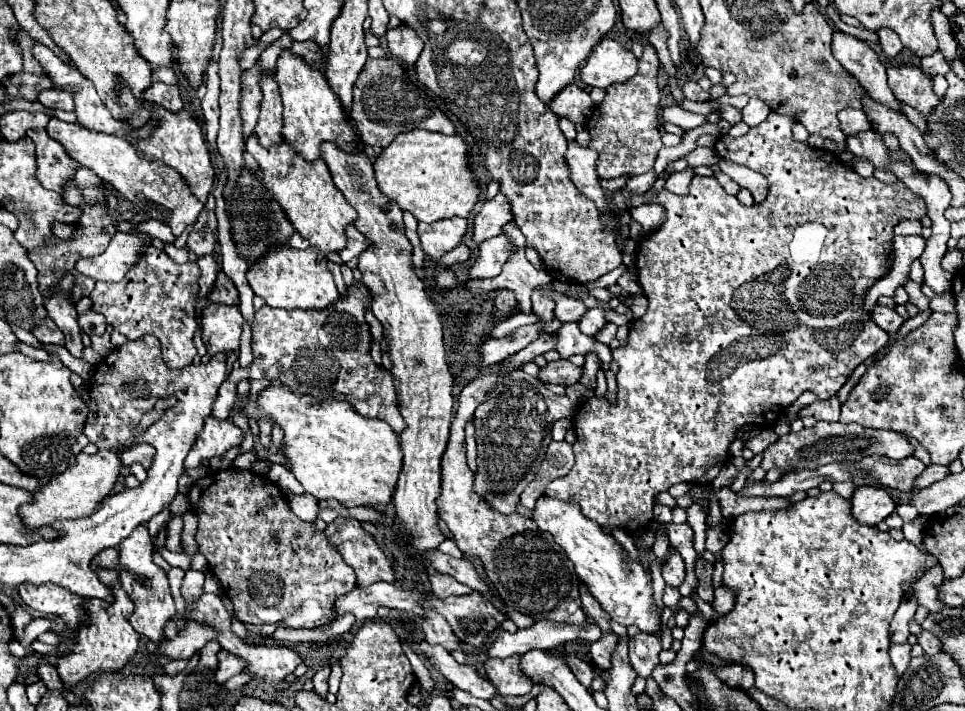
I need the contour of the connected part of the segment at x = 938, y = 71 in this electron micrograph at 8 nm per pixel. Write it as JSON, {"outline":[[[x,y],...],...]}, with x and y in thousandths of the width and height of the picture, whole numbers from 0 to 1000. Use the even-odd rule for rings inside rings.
{"outline":[[[973,72],[967,75],[967,77],[963,77],[963,80],[956,80],[952,94],[954,94],[956,103],[961,103],[963,108],[969,108],[969,105],[981,105],[981,100],[983,100],[983,91],[981,91],[981,86],[977,83],[977,77],[975,77]]]}

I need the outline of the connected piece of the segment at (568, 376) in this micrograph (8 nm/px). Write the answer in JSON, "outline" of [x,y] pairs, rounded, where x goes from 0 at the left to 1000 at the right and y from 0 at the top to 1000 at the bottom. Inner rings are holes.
{"outline":[[[575,508],[575,511],[567,511],[565,516],[561,516],[559,533],[563,539],[573,539],[573,541],[596,541],[602,530],[602,519],[592,513],[590,508]]]}

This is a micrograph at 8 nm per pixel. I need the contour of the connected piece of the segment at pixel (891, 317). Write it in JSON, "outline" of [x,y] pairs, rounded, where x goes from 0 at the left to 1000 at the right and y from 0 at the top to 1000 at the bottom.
{"outline":[[[907,429],[907,435],[903,437],[903,449],[921,471],[925,471],[936,454],[936,446],[927,435],[921,435],[917,429]]]}

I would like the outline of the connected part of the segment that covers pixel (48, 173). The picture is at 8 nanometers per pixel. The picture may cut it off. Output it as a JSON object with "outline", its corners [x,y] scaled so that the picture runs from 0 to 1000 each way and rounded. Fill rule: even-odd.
{"outline":[[[30,181],[28,190],[36,201],[38,212],[38,252],[47,266],[63,269],[63,263],[76,252],[80,229],[57,195],[49,190],[47,181]]]}

